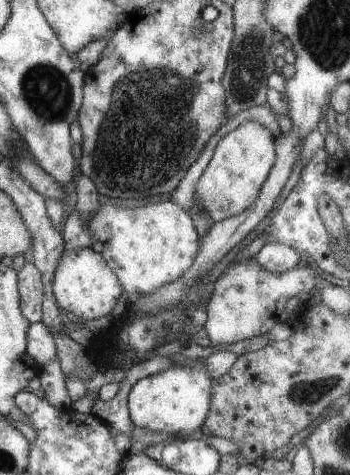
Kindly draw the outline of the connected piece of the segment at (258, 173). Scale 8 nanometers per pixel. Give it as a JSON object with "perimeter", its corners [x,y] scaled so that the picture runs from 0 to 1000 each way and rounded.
{"perimeter":[[[734,255],[689,257],[620,297],[597,341],[569,368],[551,400],[546,432],[574,436],[606,465],[626,467],[714,436],[749,383],[760,377],[786,333],[783,284]]]}

